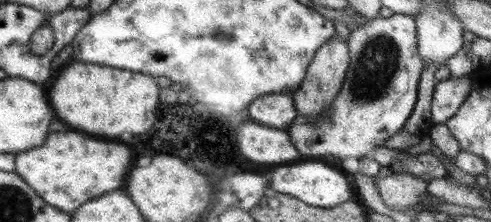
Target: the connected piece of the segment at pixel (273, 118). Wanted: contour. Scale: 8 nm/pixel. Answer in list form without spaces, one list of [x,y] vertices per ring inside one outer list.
[[[269,93],[256,96],[246,108],[250,116],[249,120],[286,132],[291,124],[292,118],[297,115],[291,95],[283,93]]]

